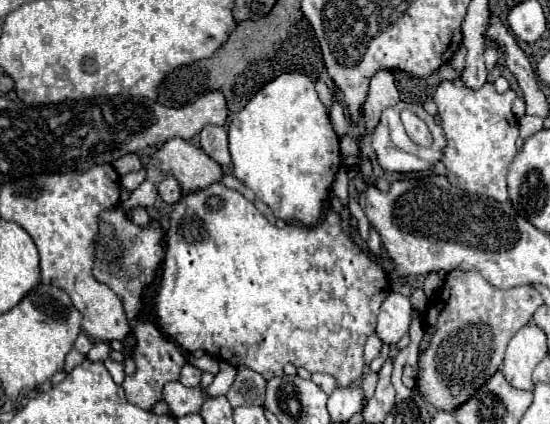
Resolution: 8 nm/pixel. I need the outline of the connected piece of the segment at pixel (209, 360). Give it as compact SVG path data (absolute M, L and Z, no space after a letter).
M186 355L188 357L188 361L194 365L194 367L198 367L200 371L210 371L212 375L216 375L218 373L218 359L216 357L212 357L212 355L204 355L204 357L200 357L200 359L196 359L194 355Z

